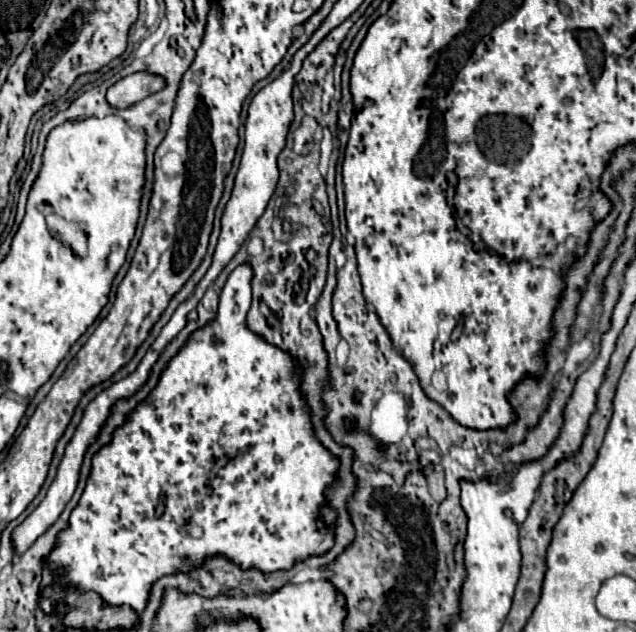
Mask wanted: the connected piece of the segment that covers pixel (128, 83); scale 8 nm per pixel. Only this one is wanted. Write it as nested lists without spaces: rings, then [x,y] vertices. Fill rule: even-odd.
[[[137,72],[131,76],[125,76],[123,80],[115,82],[109,90],[107,90],[107,102],[113,108],[129,108],[133,104],[137,104],[139,100],[143,100],[145,96],[159,92],[163,88],[163,78],[155,76],[155,74],[145,74],[145,72]]]

